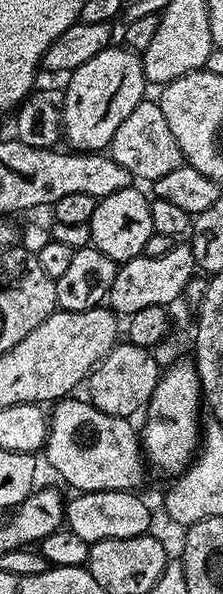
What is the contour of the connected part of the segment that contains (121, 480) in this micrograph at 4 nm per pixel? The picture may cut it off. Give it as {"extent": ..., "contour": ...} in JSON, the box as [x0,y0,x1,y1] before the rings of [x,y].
{"extent":[42,397,146,493],"contour":[[[65,397],[63,399],[56,400],[51,404],[50,414],[48,415],[48,436],[44,442],[42,448],[42,455],[48,458],[48,463],[69,483],[73,488],[73,492],[79,493],[82,491],[136,491],[140,489],[140,486],[144,483],[144,467],[146,468],[146,460],[142,454],[142,448],[140,446],[140,437],[137,428],[132,428],[127,418],[122,415],[107,415],[102,413],[102,409],[98,409],[94,404],[88,402],[87,398],[80,397]]]}

